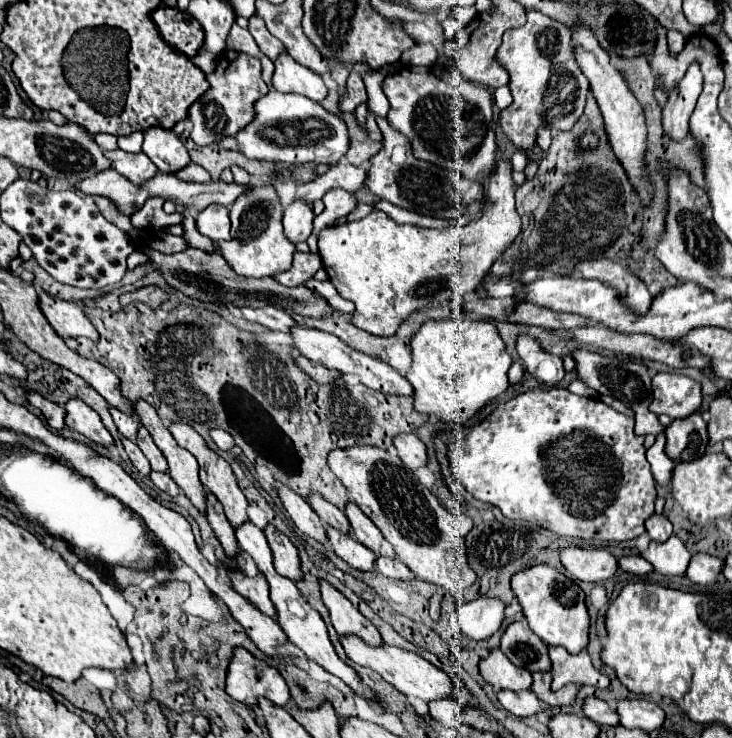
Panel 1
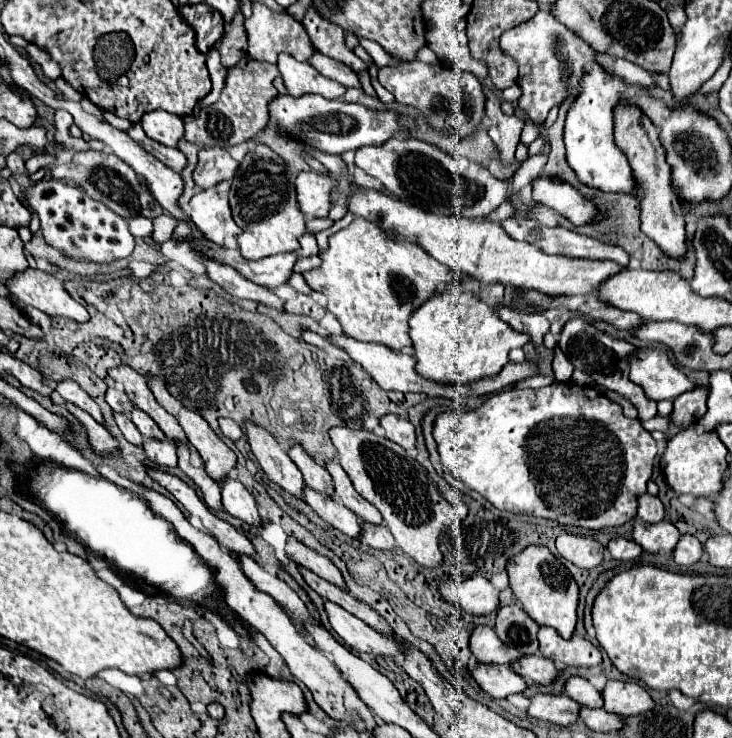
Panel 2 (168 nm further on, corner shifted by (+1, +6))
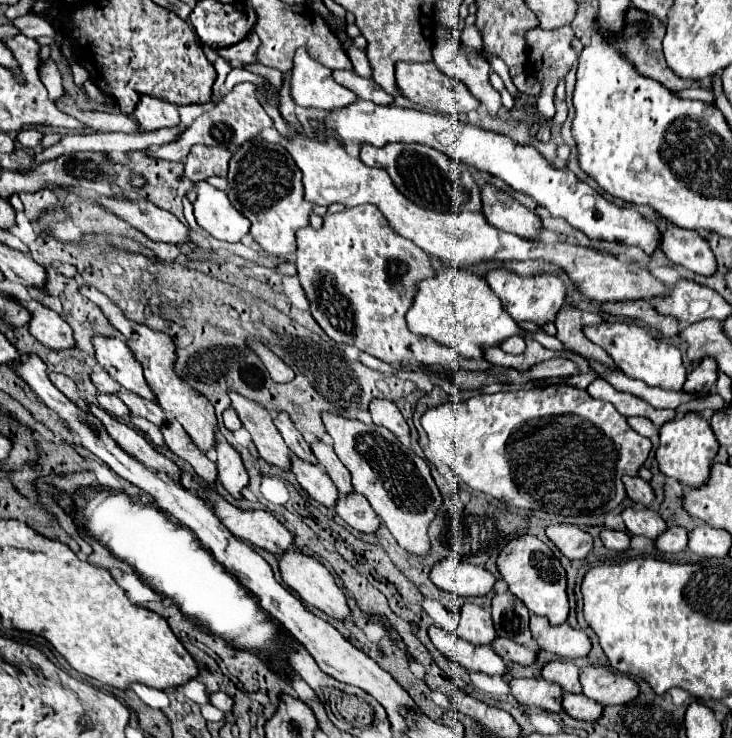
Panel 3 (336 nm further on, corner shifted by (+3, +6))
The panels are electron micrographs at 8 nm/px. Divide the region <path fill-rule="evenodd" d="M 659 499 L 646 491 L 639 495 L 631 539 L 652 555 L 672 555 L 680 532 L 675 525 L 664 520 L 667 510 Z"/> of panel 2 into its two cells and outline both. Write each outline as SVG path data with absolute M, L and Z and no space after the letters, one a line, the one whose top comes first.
M649 492L640 494L637 499L637 514L636 519L641 519L649 524L655 524L660 520L664 520L666 511L664 504L658 496L652 496Z
M634 519L631 539L652 555L672 555L680 539L679 529L671 522L660 520L649 524L641 519Z

